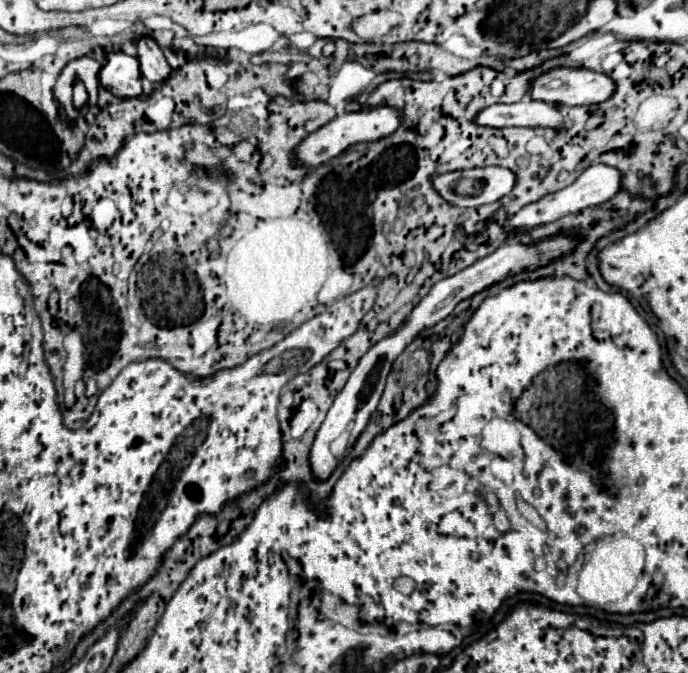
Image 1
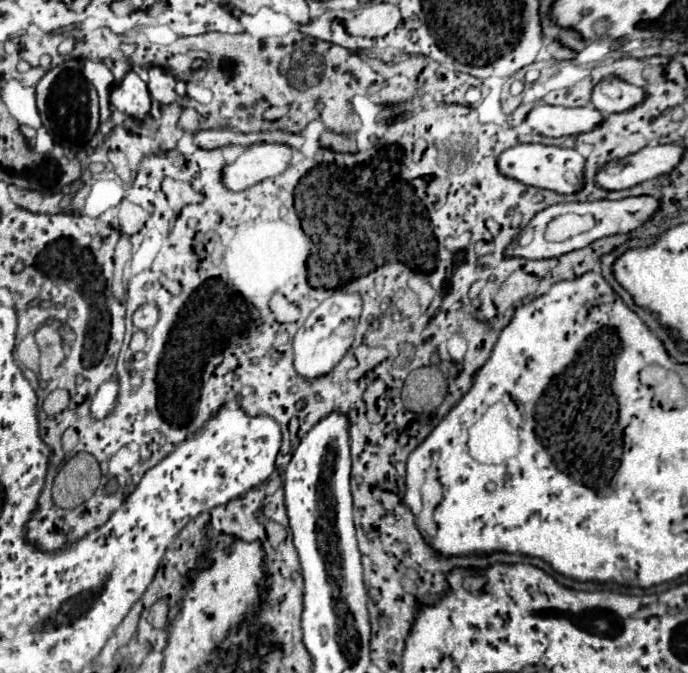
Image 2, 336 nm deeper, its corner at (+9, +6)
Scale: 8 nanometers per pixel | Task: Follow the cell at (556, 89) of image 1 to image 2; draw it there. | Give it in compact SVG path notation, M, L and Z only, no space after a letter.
M607 76L595 84L591 94L591 104L605 114L625 112L635 108L645 98L643 88L637 88L619 76Z

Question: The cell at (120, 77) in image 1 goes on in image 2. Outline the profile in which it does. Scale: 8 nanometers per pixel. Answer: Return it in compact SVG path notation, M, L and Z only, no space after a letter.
M129 70L121 82L117 82L111 90L111 104L133 118L145 118L151 108L151 96L147 90L147 84L141 80L141 76L133 70Z

